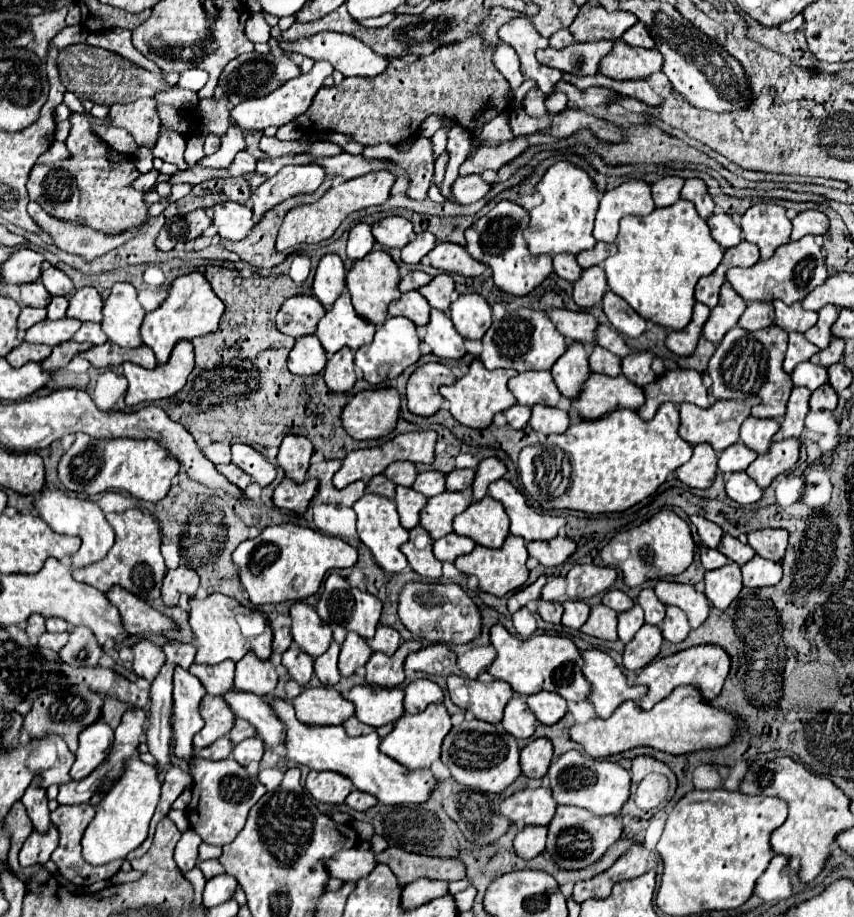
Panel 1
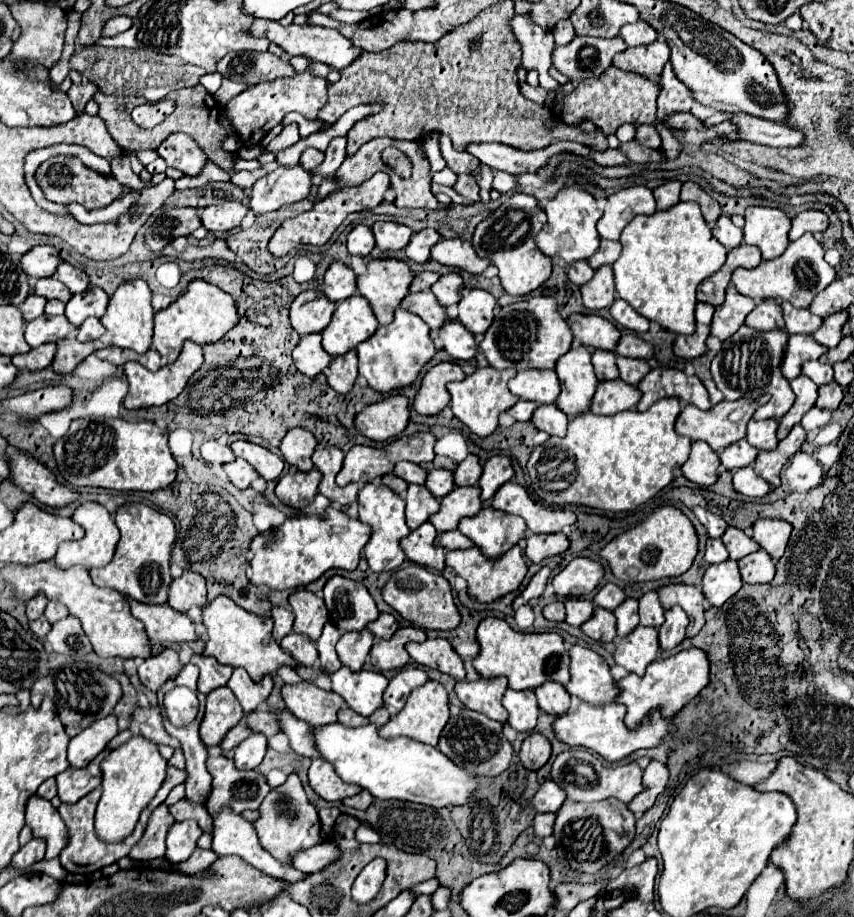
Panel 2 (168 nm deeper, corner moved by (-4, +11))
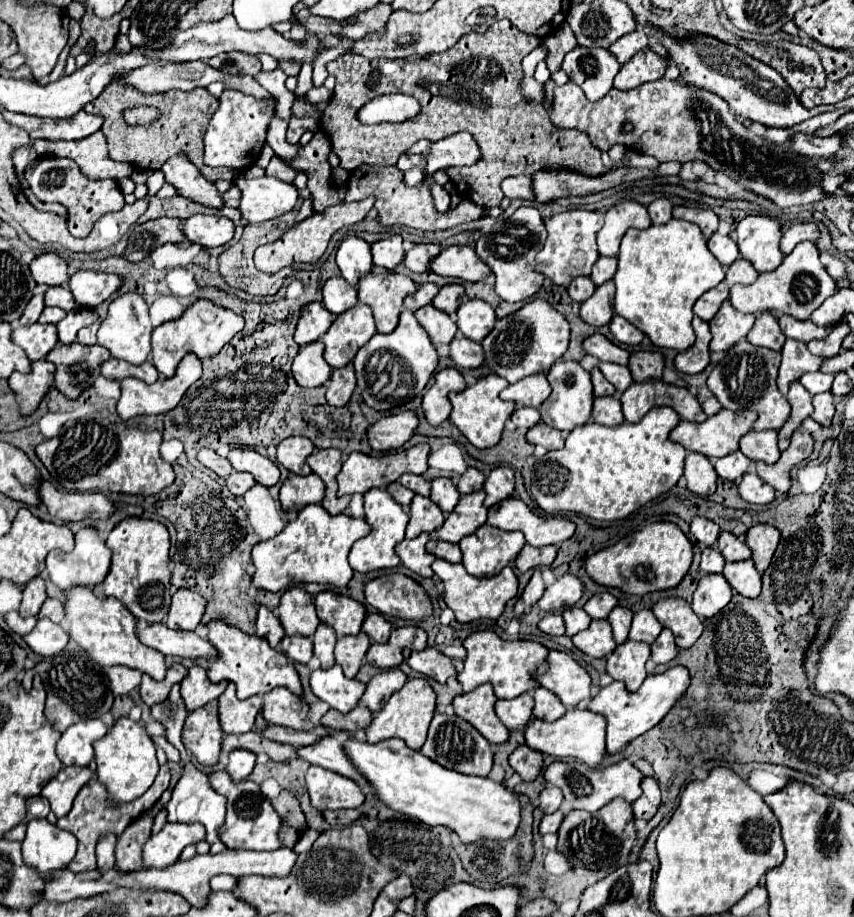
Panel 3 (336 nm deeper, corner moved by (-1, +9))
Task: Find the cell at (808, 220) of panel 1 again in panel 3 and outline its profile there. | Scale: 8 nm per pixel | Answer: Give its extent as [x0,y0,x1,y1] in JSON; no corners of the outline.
[780,222,820,254]

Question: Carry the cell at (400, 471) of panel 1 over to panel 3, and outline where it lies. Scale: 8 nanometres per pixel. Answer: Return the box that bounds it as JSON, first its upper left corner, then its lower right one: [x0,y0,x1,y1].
[400,474,430,496]

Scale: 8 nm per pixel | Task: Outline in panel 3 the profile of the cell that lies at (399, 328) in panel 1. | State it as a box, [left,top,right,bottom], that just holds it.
[356,310,438,410]

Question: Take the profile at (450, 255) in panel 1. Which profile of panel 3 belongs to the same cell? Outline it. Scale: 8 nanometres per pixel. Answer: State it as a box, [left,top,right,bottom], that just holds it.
[430,246,492,282]

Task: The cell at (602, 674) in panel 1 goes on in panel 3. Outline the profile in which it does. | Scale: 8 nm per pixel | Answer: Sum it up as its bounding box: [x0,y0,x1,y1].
[534,650,590,708]

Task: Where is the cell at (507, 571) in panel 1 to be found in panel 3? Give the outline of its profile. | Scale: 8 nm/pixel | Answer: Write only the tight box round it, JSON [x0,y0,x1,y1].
[432,560,518,624]

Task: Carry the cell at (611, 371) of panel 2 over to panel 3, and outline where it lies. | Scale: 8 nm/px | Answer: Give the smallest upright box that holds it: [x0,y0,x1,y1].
[592,368,614,396]

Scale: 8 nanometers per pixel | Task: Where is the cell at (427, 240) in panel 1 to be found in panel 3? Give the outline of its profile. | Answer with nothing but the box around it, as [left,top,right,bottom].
[404,244,440,272]

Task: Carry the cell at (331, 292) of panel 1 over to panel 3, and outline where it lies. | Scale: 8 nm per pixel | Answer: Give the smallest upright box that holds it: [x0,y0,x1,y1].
[324,278,358,316]

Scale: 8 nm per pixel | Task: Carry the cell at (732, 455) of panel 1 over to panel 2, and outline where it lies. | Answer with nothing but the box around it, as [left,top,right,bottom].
[721,440,757,470]

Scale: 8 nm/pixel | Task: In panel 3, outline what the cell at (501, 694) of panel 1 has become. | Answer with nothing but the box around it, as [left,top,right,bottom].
[452,684,510,744]

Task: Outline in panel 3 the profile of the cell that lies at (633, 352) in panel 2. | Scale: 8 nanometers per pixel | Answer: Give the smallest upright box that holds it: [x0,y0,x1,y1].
[628,352,664,382]

